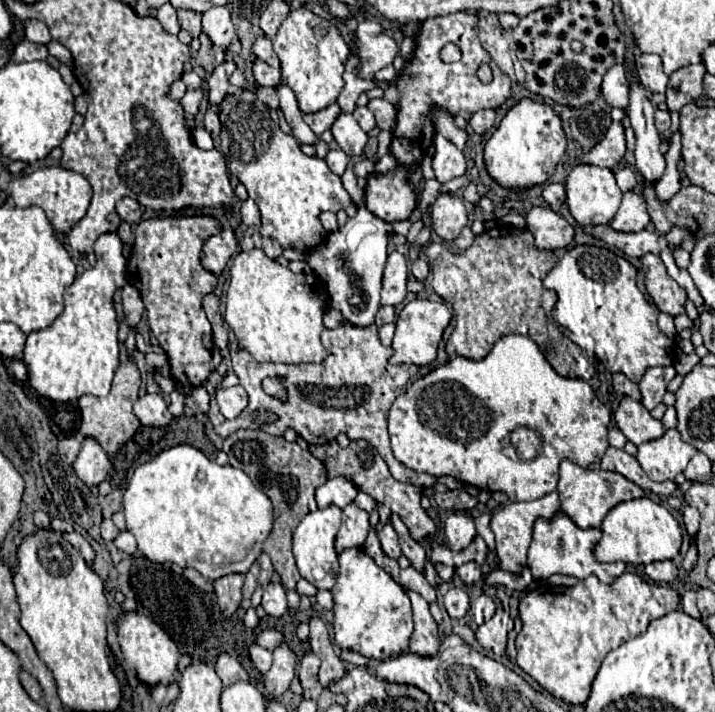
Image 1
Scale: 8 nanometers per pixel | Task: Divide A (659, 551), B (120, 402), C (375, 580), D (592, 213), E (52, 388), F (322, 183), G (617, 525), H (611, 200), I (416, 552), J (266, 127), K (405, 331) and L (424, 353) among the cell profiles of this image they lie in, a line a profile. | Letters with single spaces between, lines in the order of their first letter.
A G
B
C
D H
E
F J
I
K L

